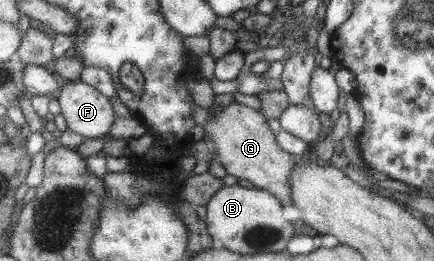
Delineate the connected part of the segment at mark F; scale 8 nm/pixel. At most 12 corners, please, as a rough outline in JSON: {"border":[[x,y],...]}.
{"border":[[82,81],[58,97],[67,129],[106,135],[116,111],[110,98]]}

